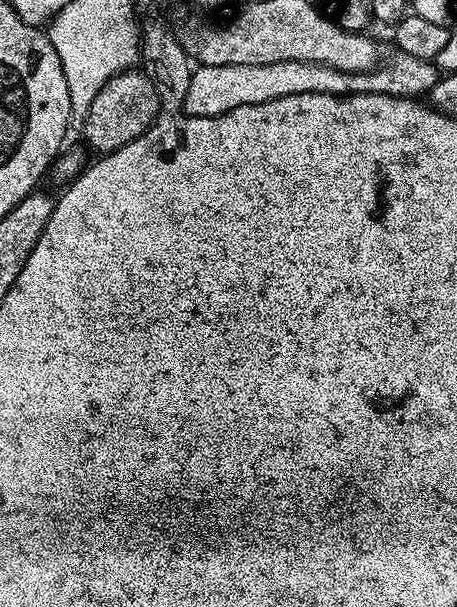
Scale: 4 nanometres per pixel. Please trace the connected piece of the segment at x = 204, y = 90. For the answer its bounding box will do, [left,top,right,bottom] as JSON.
[181,56,440,117]

